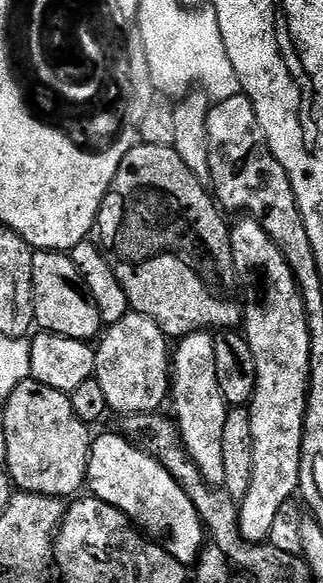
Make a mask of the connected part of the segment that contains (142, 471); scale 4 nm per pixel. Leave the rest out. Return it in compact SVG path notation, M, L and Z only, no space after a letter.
M118 432L103 433L91 442L86 484L90 492L105 503L117 507L150 540L173 555L184 567L194 566L205 544L203 521L197 515L189 495L165 471L165 467L141 451Z

